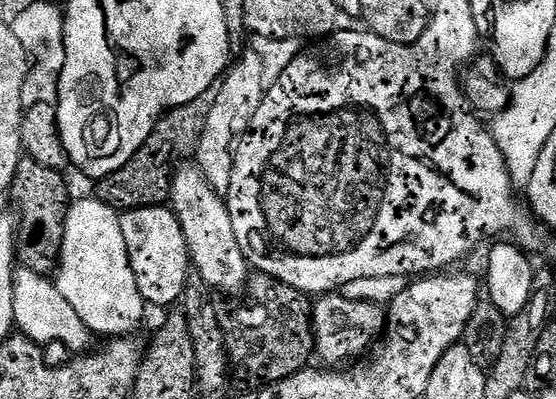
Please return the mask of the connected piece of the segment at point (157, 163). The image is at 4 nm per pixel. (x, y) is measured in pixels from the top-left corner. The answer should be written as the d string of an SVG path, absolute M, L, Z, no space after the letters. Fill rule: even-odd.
M196 98L191 104L183 104L162 116L157 121L157 129L139 148L139 152L135 152L135 156L131 156L131 160L127 160L123 168L100 179L98 186L101 187L95 190L96 197L118 212L166 205L173 193L173 161L177 154L196 155L197 145L203 136L203 128L210 112L211 101Z

